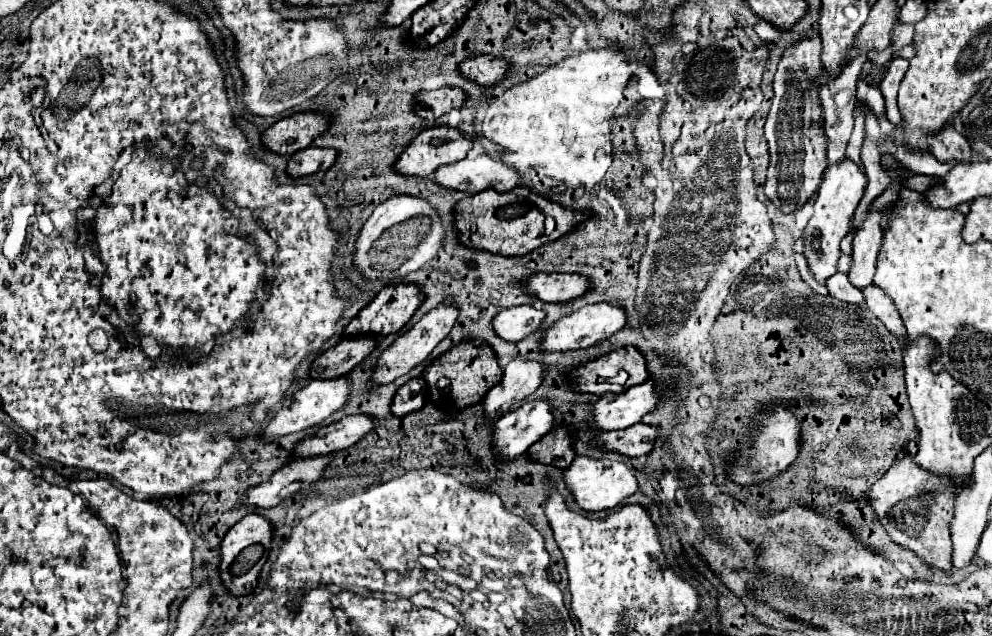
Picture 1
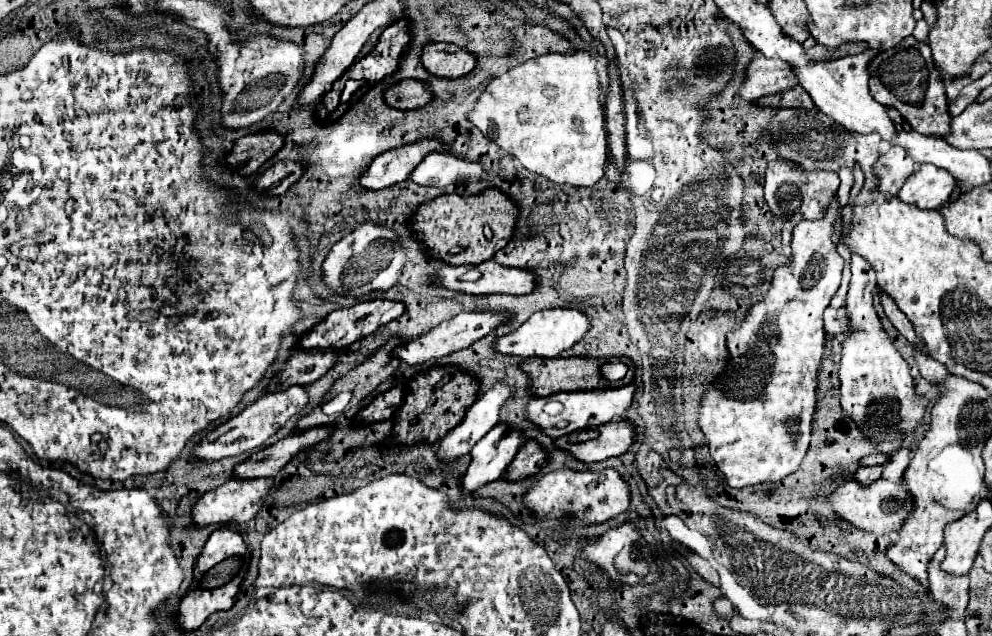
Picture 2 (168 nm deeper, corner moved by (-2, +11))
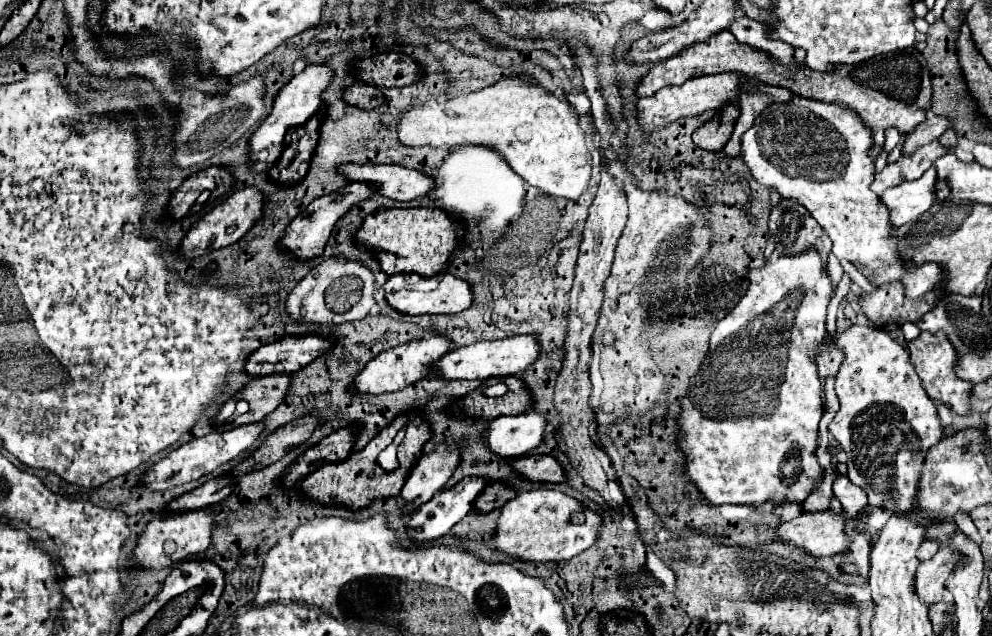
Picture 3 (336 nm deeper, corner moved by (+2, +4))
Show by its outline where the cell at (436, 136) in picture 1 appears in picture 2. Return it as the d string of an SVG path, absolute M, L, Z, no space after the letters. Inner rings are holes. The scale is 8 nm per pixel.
M423 140L417 144L383 152L367 166L367 170L359 178L359 184L365 190L383 190L383 188L395 186L397 182L407 180L411 170L415 170L415 166L423 160L423 154L429 154L431 150L445 152L449 148L435 140Z

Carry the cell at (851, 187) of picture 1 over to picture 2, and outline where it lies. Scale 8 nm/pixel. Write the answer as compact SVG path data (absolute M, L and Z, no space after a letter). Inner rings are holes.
M839 198L831 202L821 220L803 220L791 238L791 262L777 268L771 288L757 304L749 306L741 324L727 332L729 362L725 370L703 390L699 406L699 428L707 438L713 464L721 470L731 488L747 488L761 482L779 482L793 474L807 454L811 422L817 406L817 370L825 348L823 312L841 282L843 258L831 242Z

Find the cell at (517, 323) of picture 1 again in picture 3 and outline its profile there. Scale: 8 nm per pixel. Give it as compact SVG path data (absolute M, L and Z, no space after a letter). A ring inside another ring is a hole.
M431 335L431 337L423 337L423 339L415 339L397 347L391 347L387 351L381 351L375 359L371 359L367 363L367 367L359 373L359 377L355 377L355 389L361 393L385 393L385 391L399 391L419 379L425 379L429 375L433 375L435 371L435 363L439 361L439 357L443 357L445 353L449 353L449 349L453 347L453 341L447 335Z

